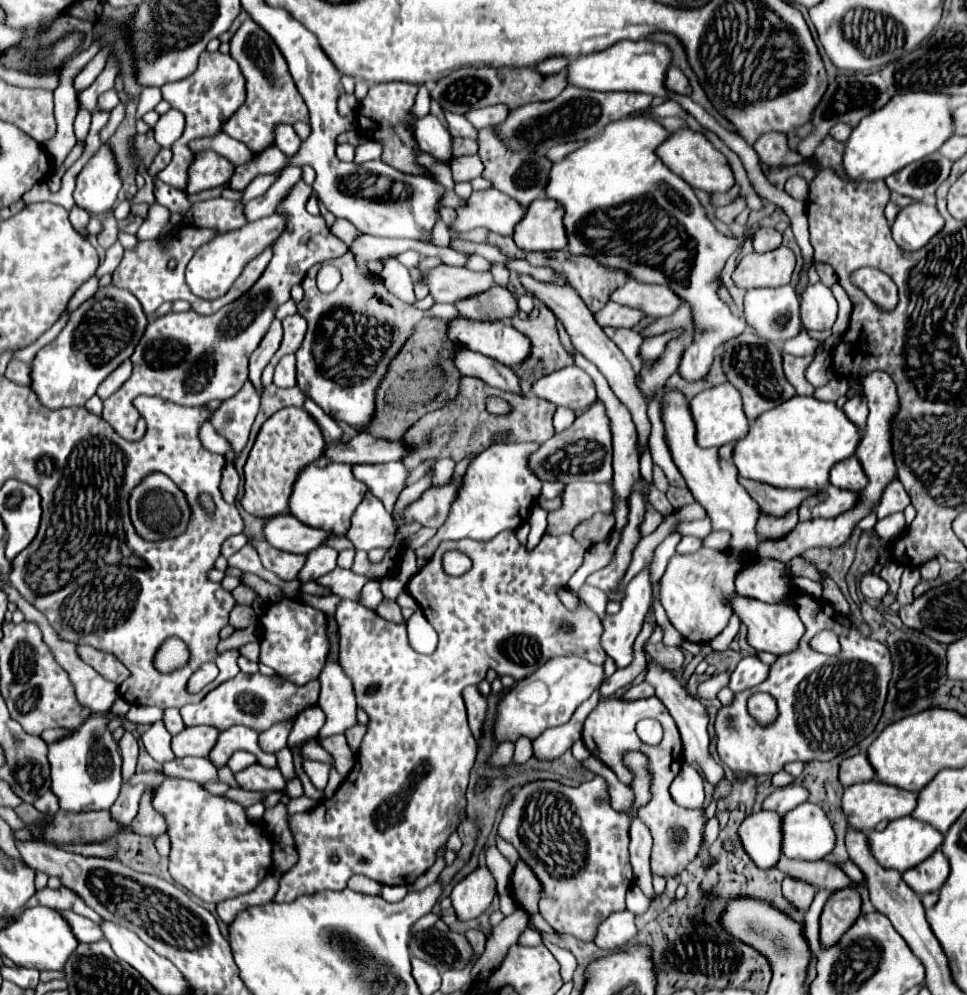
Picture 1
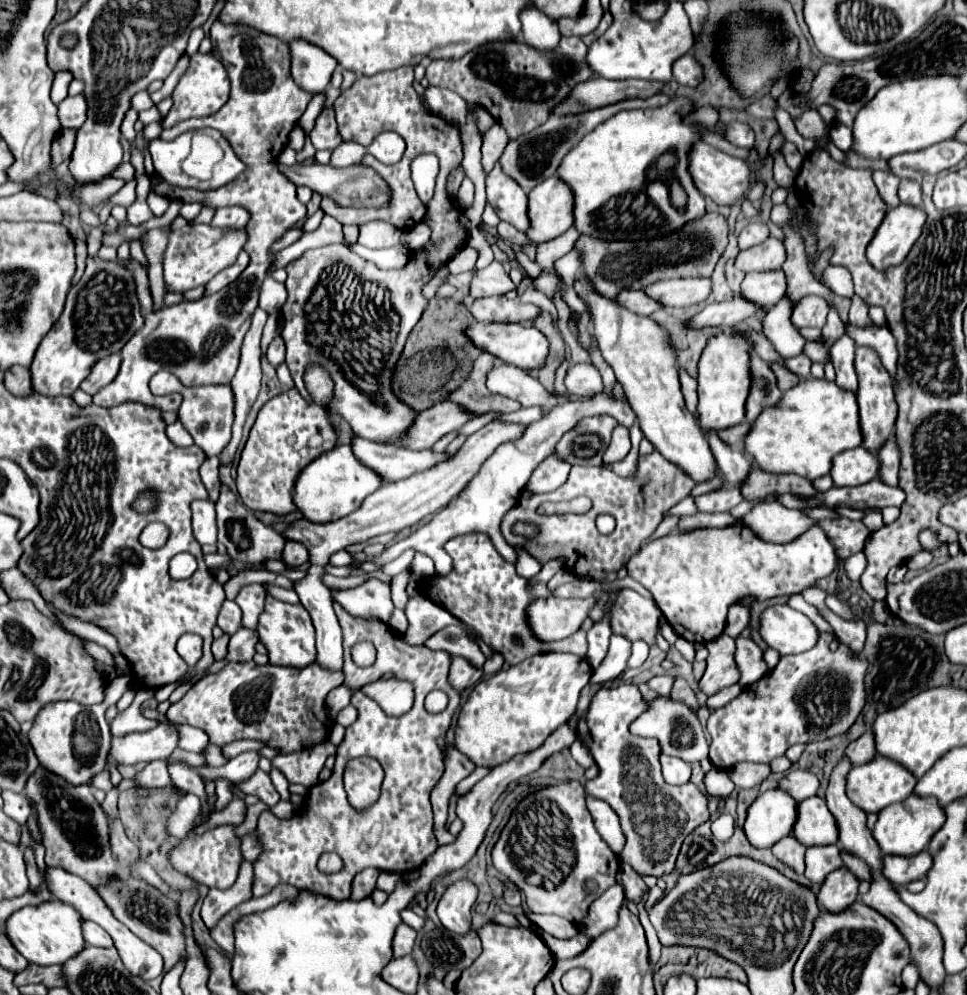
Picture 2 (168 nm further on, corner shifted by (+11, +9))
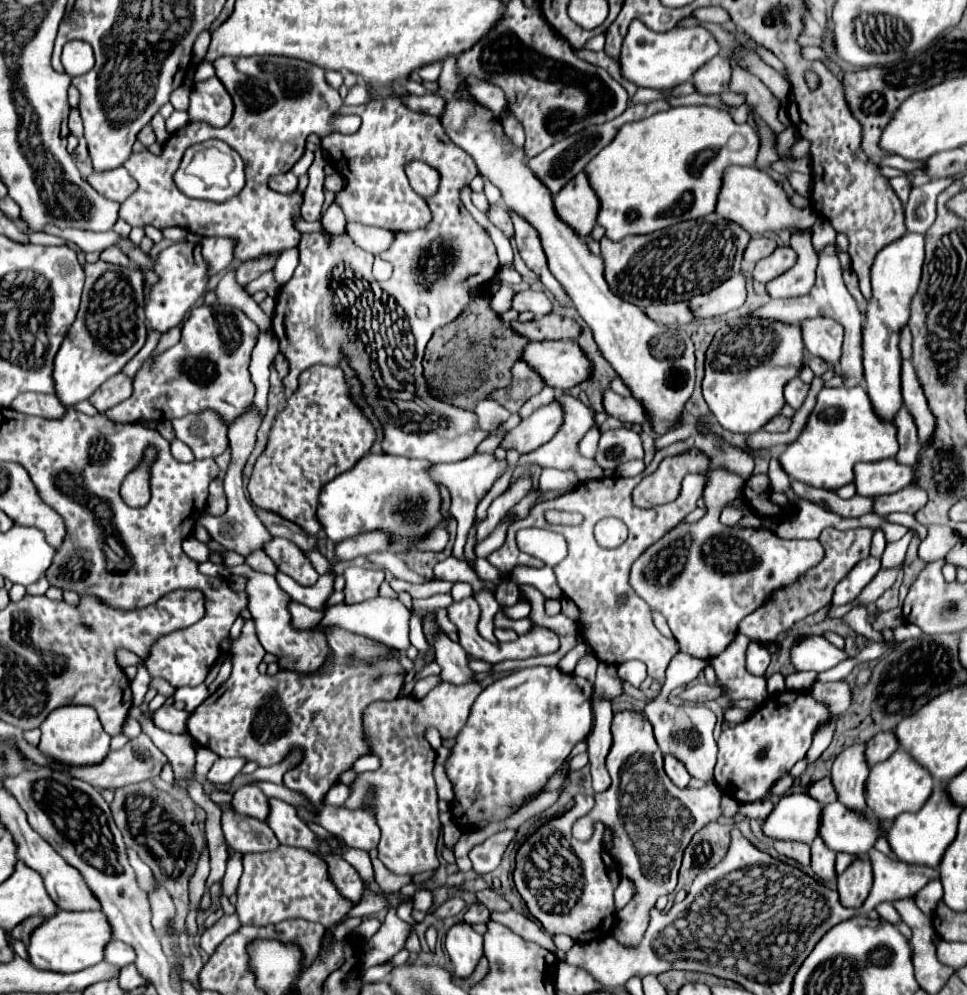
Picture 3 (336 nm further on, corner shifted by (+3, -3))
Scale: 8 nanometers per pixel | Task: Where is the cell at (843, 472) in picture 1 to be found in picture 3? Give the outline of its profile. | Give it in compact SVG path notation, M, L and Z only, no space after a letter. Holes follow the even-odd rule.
M883 459L877 463L857 463L855 465L855 485L857 493L863 497L889 495L915 479L915 467L901 465L895 459Z

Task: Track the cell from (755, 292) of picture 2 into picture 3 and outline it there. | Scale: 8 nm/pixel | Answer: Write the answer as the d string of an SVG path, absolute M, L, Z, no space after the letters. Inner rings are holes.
M809 231L793 233L791 235L791 247L799 253L797 263L783 273L781 277L767 283L767 291L773 299L787 299L787 297L801 297L809 293L809 289L815 283L815 267L817 267L817 253L813 247L809 247Z

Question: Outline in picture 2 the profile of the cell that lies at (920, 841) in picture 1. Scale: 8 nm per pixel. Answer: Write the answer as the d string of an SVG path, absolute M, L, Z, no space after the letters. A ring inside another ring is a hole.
M911 795L905 801L893 803L893 805L885 807L883 811L879 811L877 823L873 829L873 837L885 855L905 855L905 857L917 855L919 851L923 851L927 847L927 843L939 831L943 821L945 821L945 813L937 805L937 801Z

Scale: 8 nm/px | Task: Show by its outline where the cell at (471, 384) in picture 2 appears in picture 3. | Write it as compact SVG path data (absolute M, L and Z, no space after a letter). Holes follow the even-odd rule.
M517 361L513 367L511 385L491 393L491 399L499 401L511 413L517 413L523 407L523 403L537 395L543 387L545 381L541 381L541 375L535 369L531 369L531 365L527 365L525 361Z

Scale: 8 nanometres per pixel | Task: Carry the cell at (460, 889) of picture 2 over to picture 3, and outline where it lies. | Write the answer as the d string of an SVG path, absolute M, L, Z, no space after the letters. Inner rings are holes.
M455 923L445 937L445 953L451 963L451 973L457 979L467 979L483 957L483 937L471 925Z

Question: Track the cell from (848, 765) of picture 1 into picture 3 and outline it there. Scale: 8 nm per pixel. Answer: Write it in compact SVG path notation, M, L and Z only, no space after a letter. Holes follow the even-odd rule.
M893 731L877 733L867 743L867 761L869 761L869 765L885 761L887 757L891 757L897 751L897 747L899 747L899 741L897 741Z

